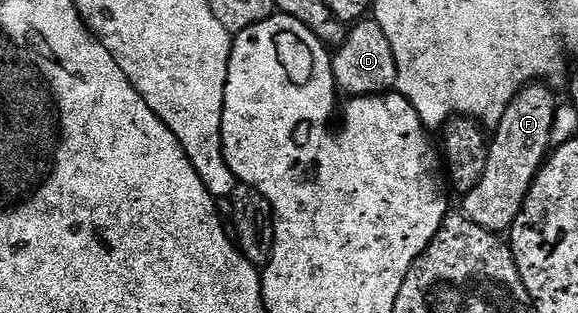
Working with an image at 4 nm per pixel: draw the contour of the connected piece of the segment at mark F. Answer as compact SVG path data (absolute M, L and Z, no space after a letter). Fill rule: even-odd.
M548 85L524 86L515 100L511 100L507 112L503 112L503 120L499 120L492 131L487 172L483 172L483 180L479 180L479 184L475 184L475 188L464 195L464 214L479 224L479 228L487 228L493 234L504 235L512 230L527 200L531 184L550 153L551 130L555 124L559 99L545 86Z

